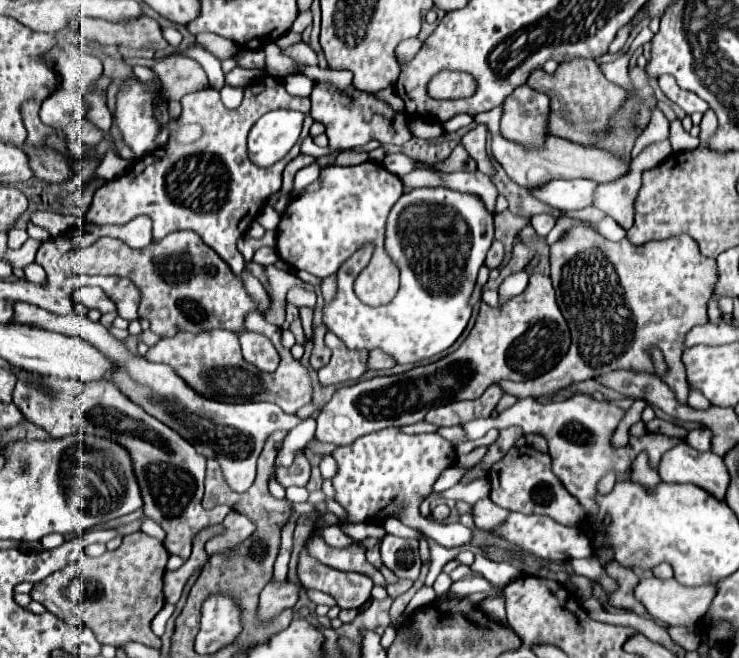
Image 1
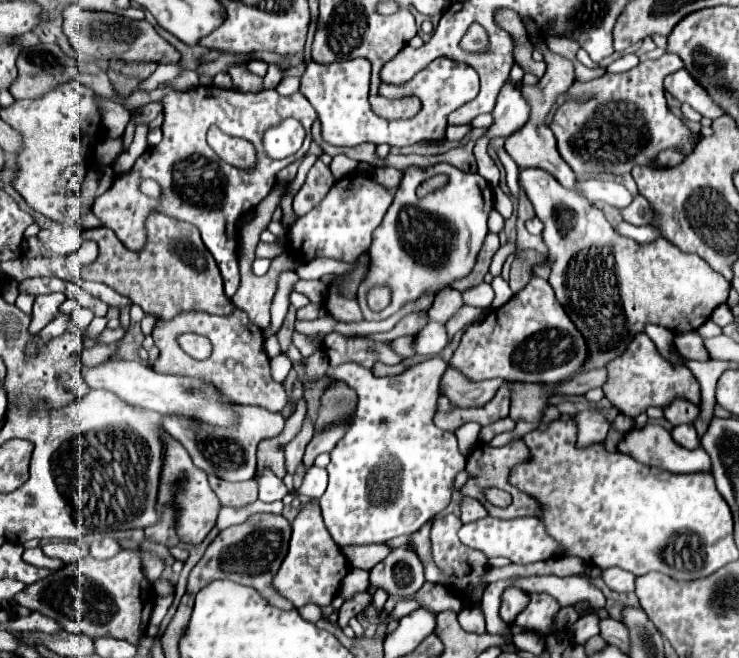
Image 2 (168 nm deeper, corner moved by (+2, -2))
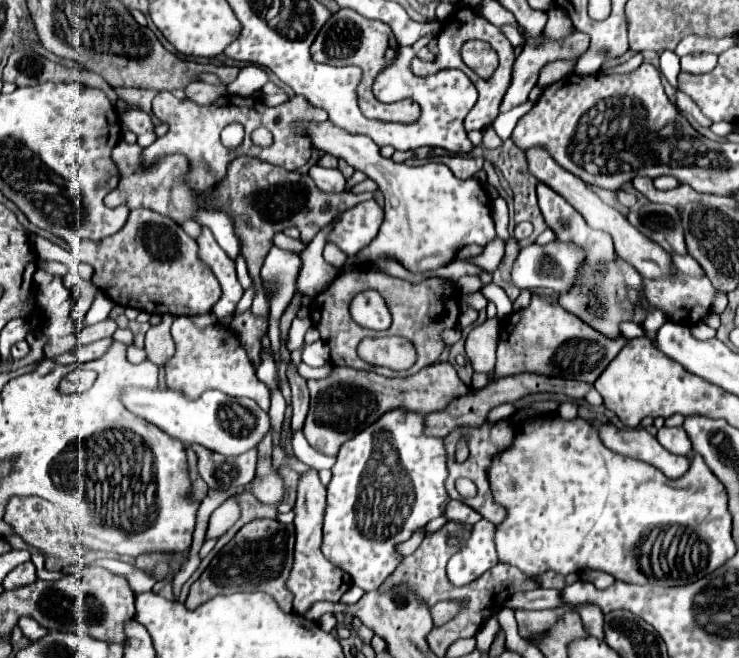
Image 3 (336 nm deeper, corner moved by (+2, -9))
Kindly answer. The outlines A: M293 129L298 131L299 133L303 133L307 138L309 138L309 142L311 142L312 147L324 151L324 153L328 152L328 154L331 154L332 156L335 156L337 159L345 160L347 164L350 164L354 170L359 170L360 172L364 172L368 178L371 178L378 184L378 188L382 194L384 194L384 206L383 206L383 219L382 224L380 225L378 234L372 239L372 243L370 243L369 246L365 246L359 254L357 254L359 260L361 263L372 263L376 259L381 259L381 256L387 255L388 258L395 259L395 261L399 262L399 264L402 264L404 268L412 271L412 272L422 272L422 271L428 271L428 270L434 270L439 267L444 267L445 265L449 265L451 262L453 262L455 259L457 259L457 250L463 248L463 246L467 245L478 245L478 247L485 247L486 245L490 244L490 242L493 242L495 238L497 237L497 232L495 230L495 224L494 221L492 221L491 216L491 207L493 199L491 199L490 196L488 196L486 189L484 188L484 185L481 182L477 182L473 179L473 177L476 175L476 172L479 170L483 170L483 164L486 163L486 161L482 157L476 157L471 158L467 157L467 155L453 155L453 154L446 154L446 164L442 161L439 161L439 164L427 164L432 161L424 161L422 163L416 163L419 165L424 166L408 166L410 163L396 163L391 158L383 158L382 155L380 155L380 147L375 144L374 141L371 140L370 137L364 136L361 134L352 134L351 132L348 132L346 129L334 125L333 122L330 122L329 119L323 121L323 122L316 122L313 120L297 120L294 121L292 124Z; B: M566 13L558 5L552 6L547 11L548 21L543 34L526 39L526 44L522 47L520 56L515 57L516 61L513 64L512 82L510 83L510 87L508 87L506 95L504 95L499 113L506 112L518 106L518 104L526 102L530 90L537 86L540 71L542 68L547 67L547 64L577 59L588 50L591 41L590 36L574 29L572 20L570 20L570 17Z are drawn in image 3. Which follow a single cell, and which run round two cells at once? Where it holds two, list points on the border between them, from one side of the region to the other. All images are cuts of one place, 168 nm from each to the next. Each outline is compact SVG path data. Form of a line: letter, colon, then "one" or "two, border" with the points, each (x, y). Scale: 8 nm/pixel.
A: two, border (446, 164), (459, 179), (472, 178)
B: two, border (575, 29), (564, 37), (557, 39), (543, 33)

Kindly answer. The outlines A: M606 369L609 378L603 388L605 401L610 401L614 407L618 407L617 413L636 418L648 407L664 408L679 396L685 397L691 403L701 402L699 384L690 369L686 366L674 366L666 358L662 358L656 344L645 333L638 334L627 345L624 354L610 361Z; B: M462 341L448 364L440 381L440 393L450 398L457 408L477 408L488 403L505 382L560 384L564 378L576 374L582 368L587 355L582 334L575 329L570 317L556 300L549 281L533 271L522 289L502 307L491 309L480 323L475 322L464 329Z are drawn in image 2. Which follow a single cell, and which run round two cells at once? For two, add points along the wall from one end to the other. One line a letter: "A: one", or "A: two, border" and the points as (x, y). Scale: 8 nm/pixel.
A: one
B: two, border (448, 368), (455, 368), (469, 380), (481, 381), (498, 377), (504, 382)

